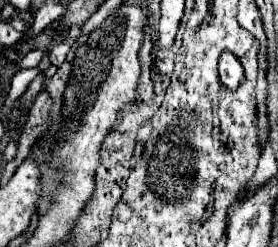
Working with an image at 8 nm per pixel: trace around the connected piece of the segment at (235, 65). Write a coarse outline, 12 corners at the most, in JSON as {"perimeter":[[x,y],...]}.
{"perimeter":[[223,52],[219,80],[235,90],[243,78],[241,62]]}

